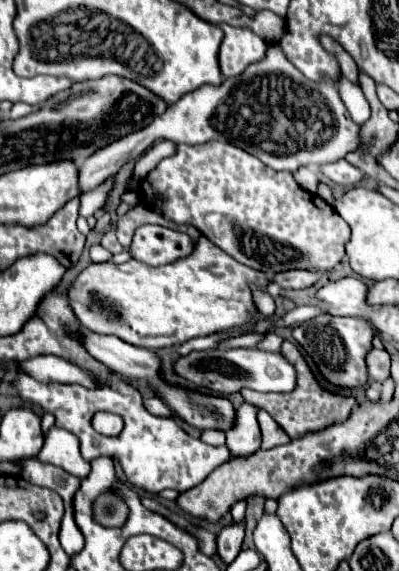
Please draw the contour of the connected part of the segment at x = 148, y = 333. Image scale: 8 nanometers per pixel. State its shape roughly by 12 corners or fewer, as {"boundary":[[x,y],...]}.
{"boundary":[[201,237],[163,267],[91,263],[85,329],[161,349],[249,325],[273,281]]}

